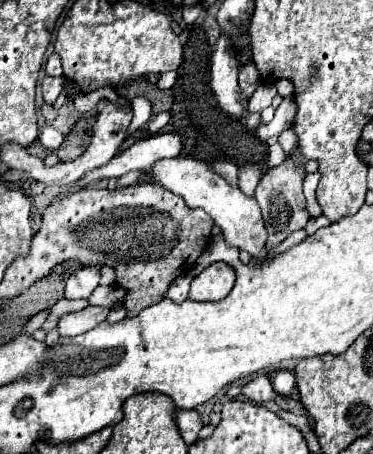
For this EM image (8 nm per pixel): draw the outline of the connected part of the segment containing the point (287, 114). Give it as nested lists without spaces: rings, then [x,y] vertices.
[[[280,103],[280,107],[276,109],[274,119],[272,119],[268,125],[258,127],[256,133],[258,133],[260,139],[268,139],[268,137],[272,137],[272,135],[280,135],[287,127],[292,127],[294,117],[296,117],[296,107],[294,107],[294,103]]]

